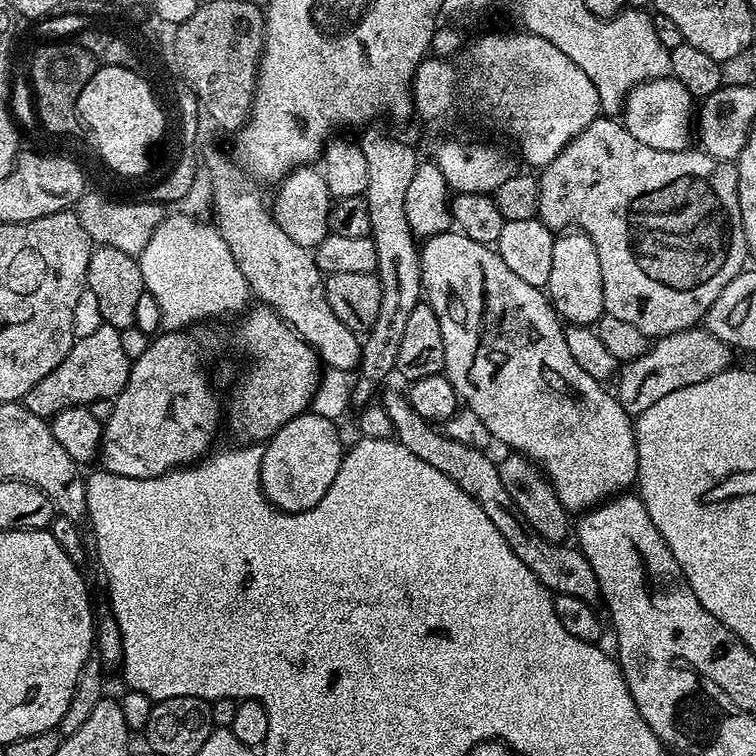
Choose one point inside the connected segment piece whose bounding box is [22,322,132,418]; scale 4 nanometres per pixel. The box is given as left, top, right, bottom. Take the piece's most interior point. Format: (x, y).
(96, 368)

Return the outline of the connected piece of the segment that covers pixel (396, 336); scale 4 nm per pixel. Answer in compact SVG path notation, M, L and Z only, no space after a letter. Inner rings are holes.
M367 127L364 137L358 143L362 154L366 154L366 166L370 173L370 182L366 182L364 201L370 206L370 230L374 250L378 250L376 275L382 286L382 307L374 326L370 326L362 340L360 367L352 384L351 407L359 410L375 401L378 388L386 376L396 372L398 349L404 337L405 327L414 306L422 302L424 283L420 265L418 237L410 230L406 218L406 190L414 178L418 163L416 152L404 140L383 132L380 128Z

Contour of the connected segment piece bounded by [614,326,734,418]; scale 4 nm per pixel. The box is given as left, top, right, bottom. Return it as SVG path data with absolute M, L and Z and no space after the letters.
M704 326L661 336L646 354L627 361L619 369L614 380L614 395L628 415L635 418L650 410L654 402L666 398L666 394L674 394L674 390L682 390L682 386L698 386L698 382L706 382L706 378L714 378L714 374L729 371L733 367L732 356L734 349Z

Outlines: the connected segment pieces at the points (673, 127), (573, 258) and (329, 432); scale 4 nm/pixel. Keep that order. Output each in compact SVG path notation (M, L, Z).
M671 74L657 80L644 80L628 92L622 109L622 123L638 142L654 150L687 152L691 145L688 143L694 140L694 97Z
M568 230L556 236L546 295L557 316L569 325L592 326L605 315L602 266L598 266L598 250L586 233Z
M311 410L294 417L282 426L263 445L260 453L260 490L281 512L309 512L314 506L324 502L326 490L332 488L334 481L340 479L340 467L344 460L346 444L340 441L337 421L319 417Z

